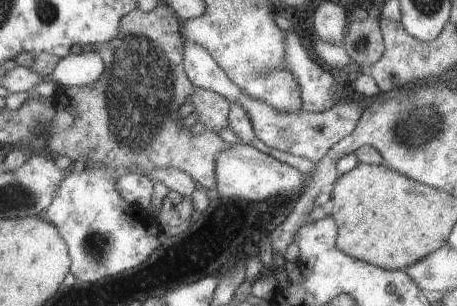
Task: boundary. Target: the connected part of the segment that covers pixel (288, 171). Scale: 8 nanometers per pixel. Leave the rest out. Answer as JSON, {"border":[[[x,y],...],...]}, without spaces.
{"border":[[[243,143],[230,144],[216,157],[216,189],[221,197],[235,197],[244,200],[263,201],[275,194],[301,195],[305,188],[306,175],[289,164],[263,155],[257,148]]]}

